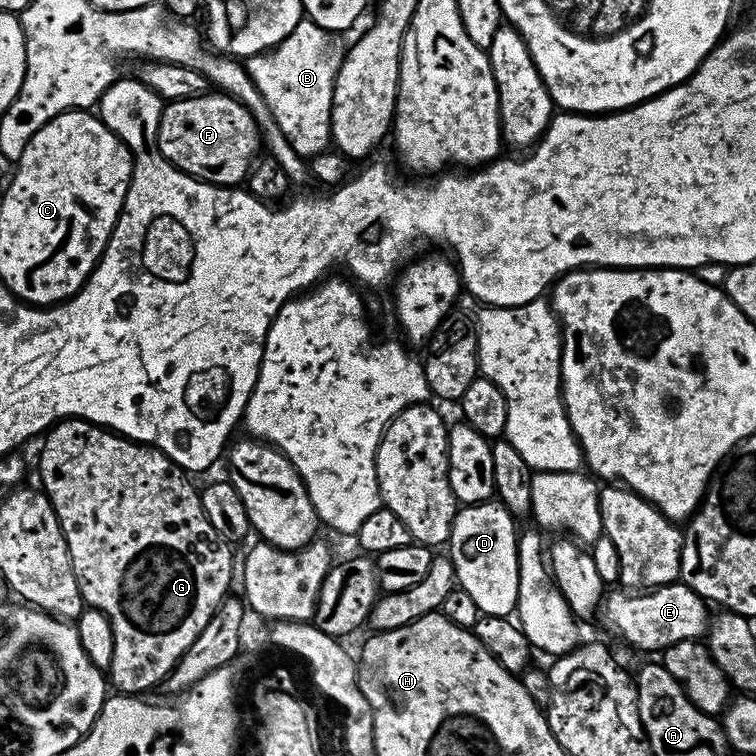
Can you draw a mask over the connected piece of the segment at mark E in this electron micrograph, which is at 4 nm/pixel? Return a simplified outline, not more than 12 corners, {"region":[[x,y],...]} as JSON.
{"region":[[690,586],[609,591],[604,624],[640,652],[703,637],[709,605]]}

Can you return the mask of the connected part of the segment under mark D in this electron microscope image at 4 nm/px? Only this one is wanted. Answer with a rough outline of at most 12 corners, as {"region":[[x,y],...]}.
{"region":[[500,502],[450,521],[456,584],[508,618],[522,591],[517,517]]}

